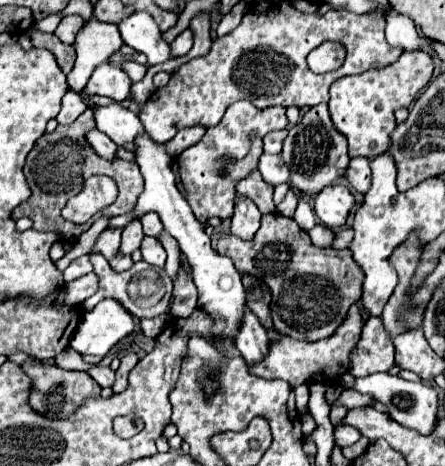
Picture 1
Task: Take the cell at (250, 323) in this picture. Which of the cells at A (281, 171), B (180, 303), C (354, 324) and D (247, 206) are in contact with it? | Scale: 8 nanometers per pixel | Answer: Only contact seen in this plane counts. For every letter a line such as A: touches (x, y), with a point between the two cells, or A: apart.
A: apart
B: apart
C: touches (262, 357)
D: apart

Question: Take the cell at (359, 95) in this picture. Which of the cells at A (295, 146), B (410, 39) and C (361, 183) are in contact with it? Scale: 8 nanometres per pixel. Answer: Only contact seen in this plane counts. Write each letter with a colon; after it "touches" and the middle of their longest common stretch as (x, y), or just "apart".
A: touches (338, 130)
B: touches (411, 50)
C: touches (360, 156)

